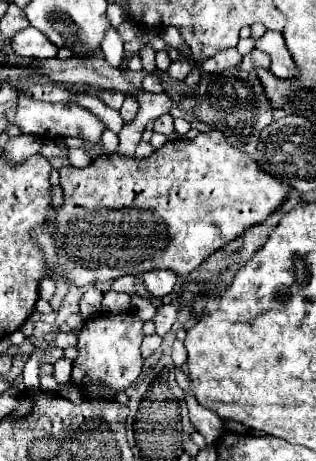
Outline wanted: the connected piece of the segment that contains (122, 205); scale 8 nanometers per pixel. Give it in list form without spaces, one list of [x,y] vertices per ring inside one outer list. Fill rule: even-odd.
[[[218,129],[198,133],[192,141],[166,143],[146,159],[128,159],[112,153],[98,157],[86,169],[62,167],[60,185],[64,189],[64,205],[56,211],[54,225],[36,227],[32,237],[44,251],[48,269],[54,271],[52,279],[64,277],[78,287],[152,269],[170,269],[176,275],[186,275],[246,229],[264,223],[270,213],[280,209],[290,191],[288,185],[264,173],[252,157],[232,147]]]

